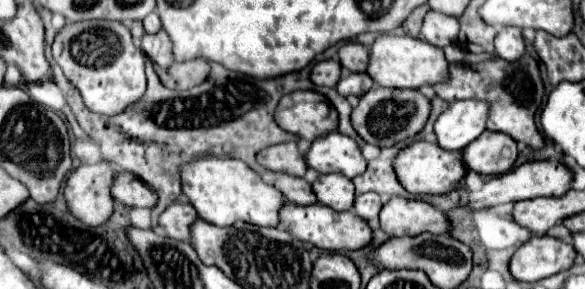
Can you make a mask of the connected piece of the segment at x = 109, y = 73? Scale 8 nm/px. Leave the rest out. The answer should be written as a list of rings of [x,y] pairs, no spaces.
[[[84,20],[84,22],[74,22],[64,26],[52,44],[52,56],[64,70],[64,76],[80,90],[84,104],[98,114],[104,116],[116,116],[124,112],[130,104],[142,98],[146,92],[146,74],[144,74],[144,62],[146,54],[138,50],[132,42],[130,30],[122,22],[110,22],[110,20]]]

